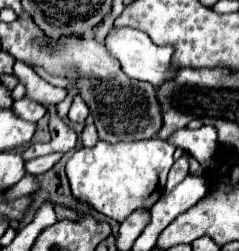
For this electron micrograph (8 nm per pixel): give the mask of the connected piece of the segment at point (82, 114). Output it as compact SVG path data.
M74 96L74 102L72 102L72 108L70 108L68 118L72 122L84 122L88 118L88 114L90 114L90 110L88 110L86 102L80 96Z

